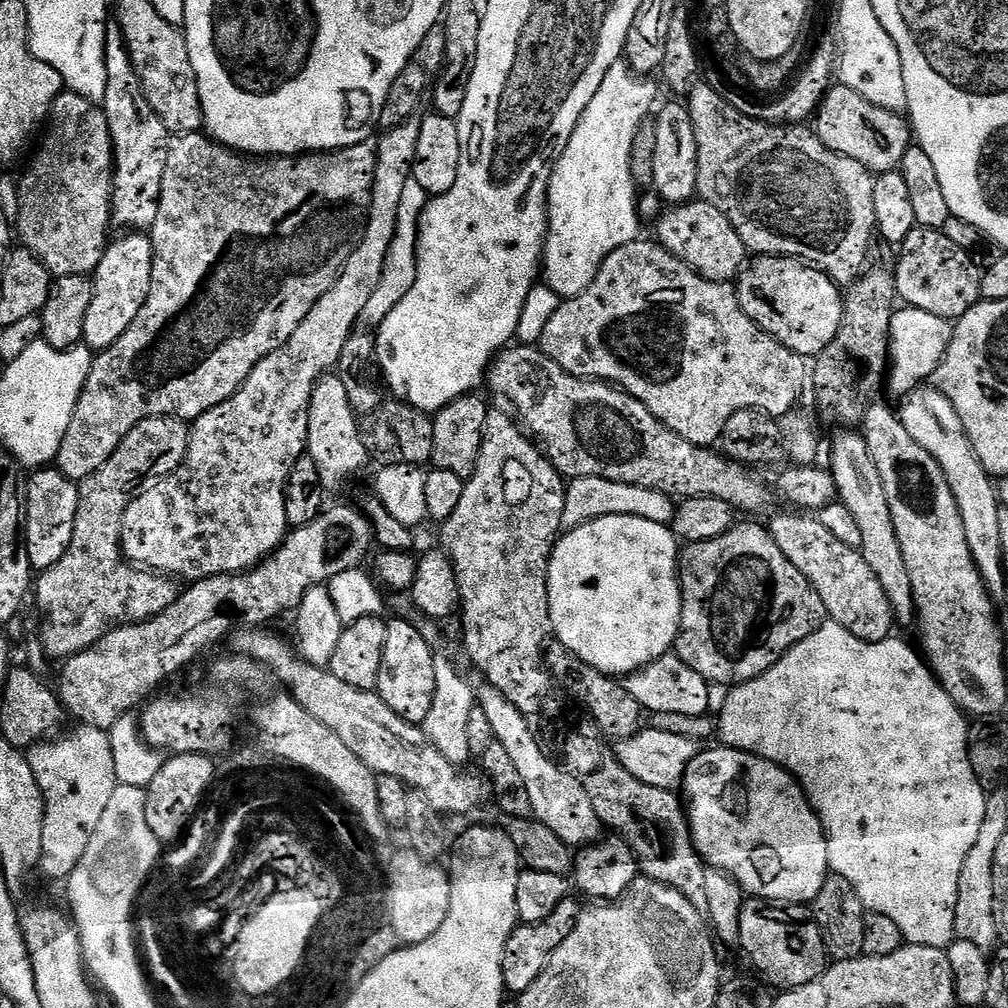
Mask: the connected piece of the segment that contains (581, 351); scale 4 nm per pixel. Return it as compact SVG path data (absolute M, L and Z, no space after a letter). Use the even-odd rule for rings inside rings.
M644 239L631 240L626 246L611 252L601 262L594 282L590 282L590 286L585 292L560 302L540 332L540 341L538 341L540 351L554 362L558 362L558 366L562 366L562 370L566 370L572 376L611 382L617 388L638 398L638 402L642 402L642 406L646 406L646 410L650 410L650 414L654 414L654 418L658 418L667 428L674 430L674 434L686 438L686 442L691 444L715 445L720 439L726 422L730 422L730 418L734 418L734 414L747 408L757 409L773 418L782 418L787 412L791 412L793 408L797 407L801 403L800 395L804 392L804 383L806 386L810 380L810 368L805 357L794 354L789 348L779 344L773 336L762 331L746 314L746 310L742 310L738 294L731 283L719 284L702 278L686 262L682 262L674 254L667 252L659 242Z

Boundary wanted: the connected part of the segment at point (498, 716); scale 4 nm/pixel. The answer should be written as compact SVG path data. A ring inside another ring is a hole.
M481 688L478 692L478 707L486 714L494 739L502 742L514 766L518 766L522 782L526 782L532 816L550 826L550 830L554 830L554 834L558 834L558 838L570 846L587 846L601 839L602 825L598 814L594 814L594 806L590 806L590 798L584 787L544 751L526 718L522 718L520 711L497 688Z

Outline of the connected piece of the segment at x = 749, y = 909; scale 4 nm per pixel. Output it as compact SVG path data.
M759 898L745 899L739 947L744 948L749 962L776 990L806 986L806 982L814 982L814 978L821 976L830 964L822 930L818 930L818 922L812 916L811 907L803 904L781 904Z

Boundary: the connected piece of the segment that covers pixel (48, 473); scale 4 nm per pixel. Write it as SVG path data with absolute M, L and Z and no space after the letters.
M45 466L33 471L32 476L26 480L26 503L24 505L24 518L22 521L22 535L24 549L28 551L28 560L37 573L45 572L70 546L70 538L74 538L74 518L78 518L78 498L80 486L77 481L66 478L59 470L52 466Z

